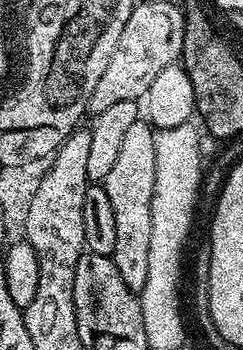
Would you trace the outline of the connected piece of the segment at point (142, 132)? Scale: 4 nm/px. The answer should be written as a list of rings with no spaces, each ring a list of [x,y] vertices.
[[[147,120],[134,122],[118,150],[118,160],[102,183],[114,210],[114,224],[117,225],[111,259],[114,267],[118,267],[118,275],[125,280],[126,287],[137,295],[146,287],[146,274],[150,271],[150,230],[154,227],[150,207],[154,195],[155,138],[153,126]]]

